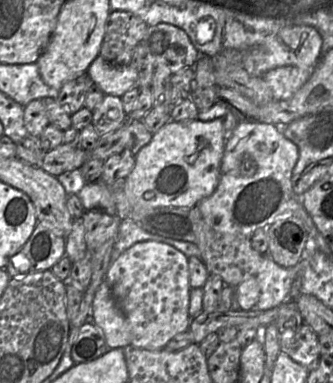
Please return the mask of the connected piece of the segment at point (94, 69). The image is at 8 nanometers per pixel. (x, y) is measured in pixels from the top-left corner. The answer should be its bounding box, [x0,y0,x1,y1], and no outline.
[86,55,137,97]

